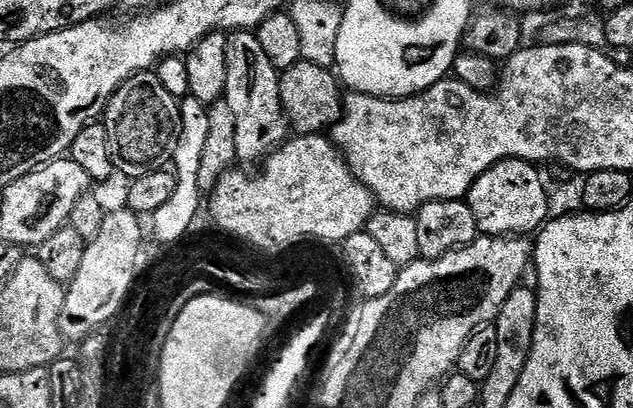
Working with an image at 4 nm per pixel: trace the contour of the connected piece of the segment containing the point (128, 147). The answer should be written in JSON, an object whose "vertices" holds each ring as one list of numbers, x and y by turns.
{"vertices":[[156,72,136,74,130,80,126,80,114,92,114,96,108,99,104,107,102,124,108,133,110,140,110,156,112,165,117,171,128,174,129,179,141,178,155,170,165,169,172,161,172,153,175,144,178,143,180,130,180,102,164,87,162,79]]}

